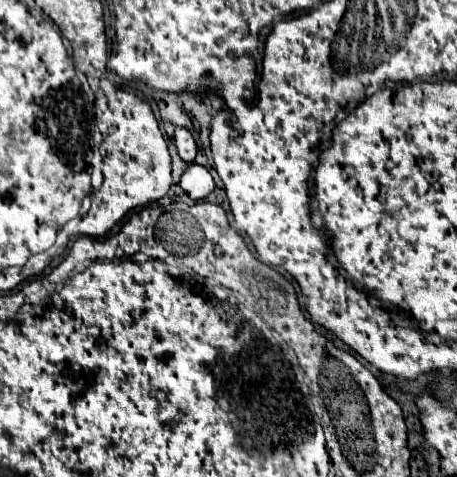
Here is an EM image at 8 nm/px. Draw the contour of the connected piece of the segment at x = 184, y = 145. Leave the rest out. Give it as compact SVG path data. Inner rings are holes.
M176 129L174 133L174 145L178 149L178 155L186 161L186 163L192 163L194 157L196 157L196 143L192 139L192 135L188 133L188 129Z

